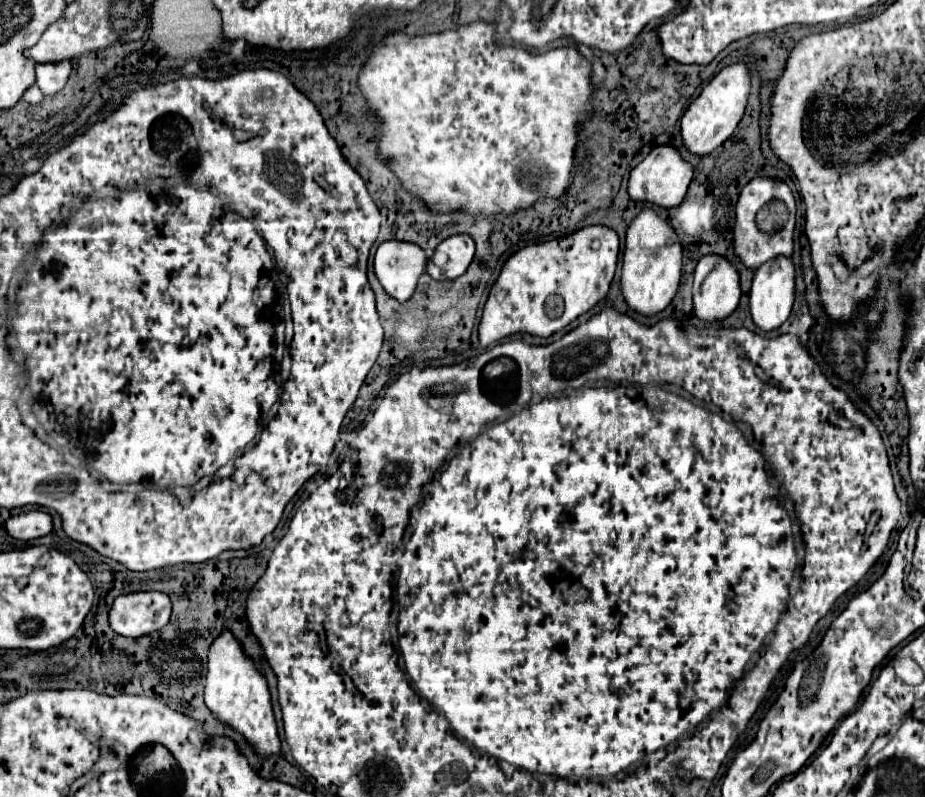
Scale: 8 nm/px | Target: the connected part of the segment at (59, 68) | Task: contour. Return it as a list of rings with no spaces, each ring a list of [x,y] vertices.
[[[61,61],[59,65],[35,65],[37,71],[37,85],[43,91],[43,95],[55,95],[59,93],[71,73],[71,63],[69,61]]]

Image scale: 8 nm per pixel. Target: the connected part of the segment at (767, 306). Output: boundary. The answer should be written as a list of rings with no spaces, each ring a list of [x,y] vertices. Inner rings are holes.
[[[775,257],[767,261],[761,269],[755,271],[751,293],[749,293],[749,307],[753,321],[759,329],[771,331],[777,329],[791,313],[793,307],[793,295],[795,295],[795,265],[791,257]]]

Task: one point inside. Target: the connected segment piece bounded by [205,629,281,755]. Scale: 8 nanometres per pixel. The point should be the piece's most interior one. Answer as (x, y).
(236, 691)

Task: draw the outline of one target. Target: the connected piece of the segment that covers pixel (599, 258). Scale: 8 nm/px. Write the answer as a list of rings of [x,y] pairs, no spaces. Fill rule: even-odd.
[[[589,225],[559,239],[531,243],[515,251],[505,261],[483,307],[479,323],[481,345],[487,347],[519,331],[549,337],[551,333],[563,329],[607,295],[617,269],[617,257],[619,237],[605,225]],[[553,295],[561,297],[563,303],[559,317],[551,317],[547,313],[551,311],[549,297]]]

